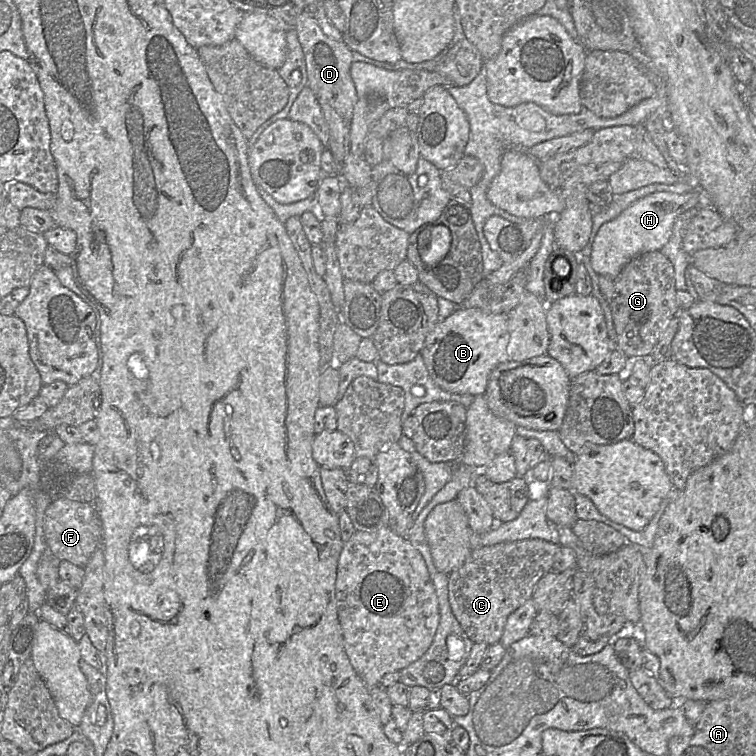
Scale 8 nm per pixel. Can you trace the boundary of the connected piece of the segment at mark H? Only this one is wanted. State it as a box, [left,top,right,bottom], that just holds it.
[590,187,708,277]

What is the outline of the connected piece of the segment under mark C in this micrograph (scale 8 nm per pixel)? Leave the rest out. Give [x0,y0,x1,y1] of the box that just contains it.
[448,539,560,644]

